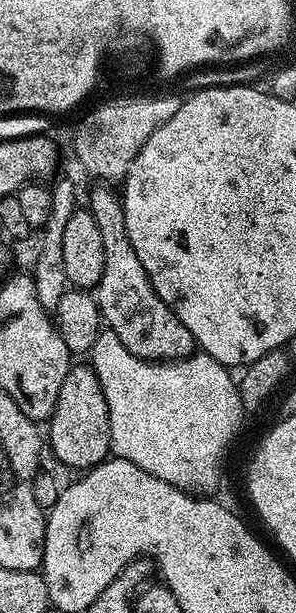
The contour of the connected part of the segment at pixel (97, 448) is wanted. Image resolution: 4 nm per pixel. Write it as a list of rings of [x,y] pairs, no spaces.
[[[85,362],[72,365],[63,378],[63,386],[59,390],[59,398],[55,402],[55,410],[47,421],[47,448],[61,464],[69,468],[88,470],[94,468],[110,455],[111,434],[109,433],[109,411],[107,398],[103,394],[103,386],[99,386],[99,378],[95,370]]]

